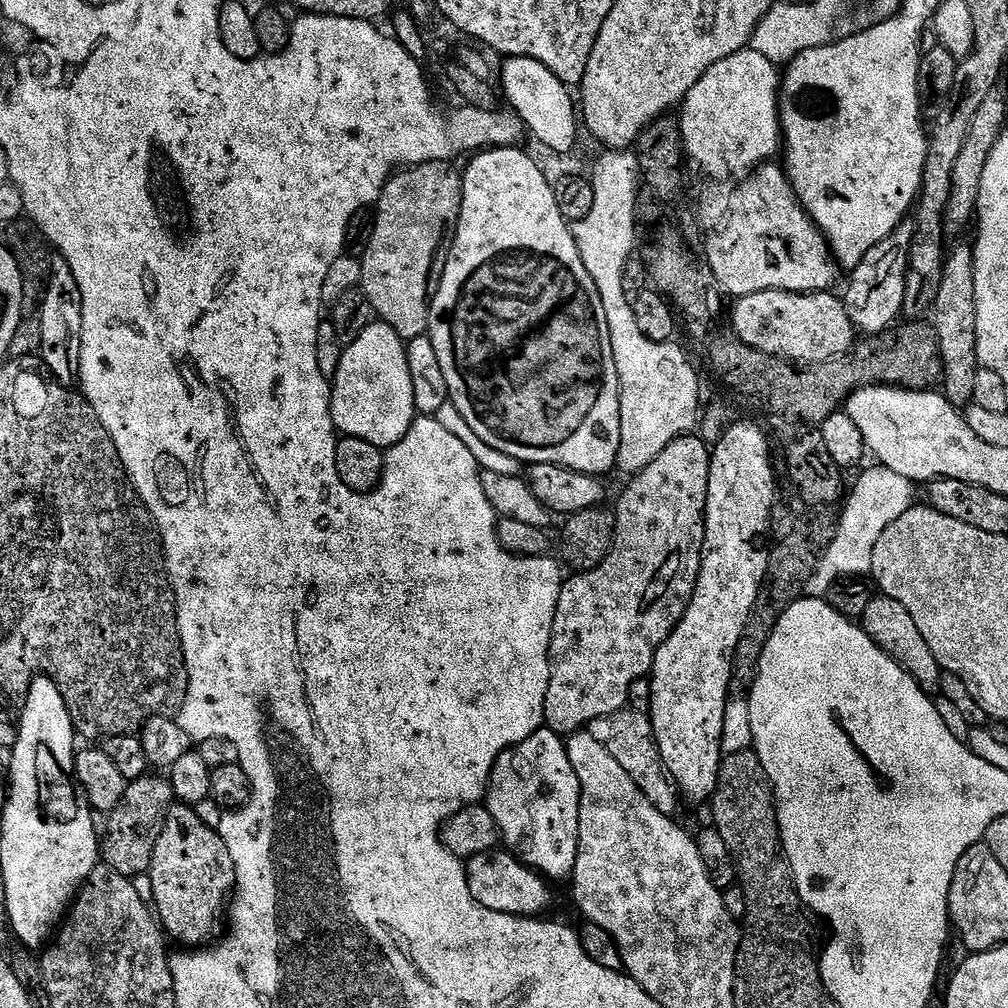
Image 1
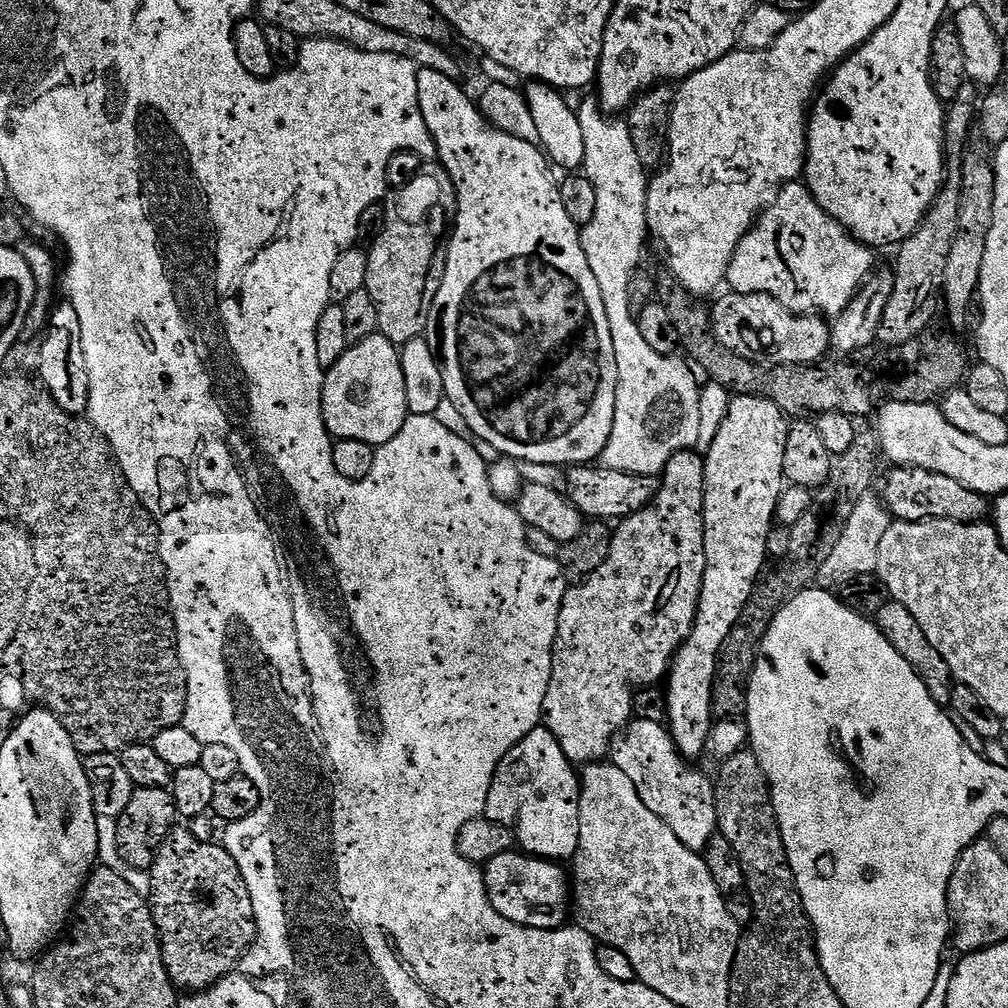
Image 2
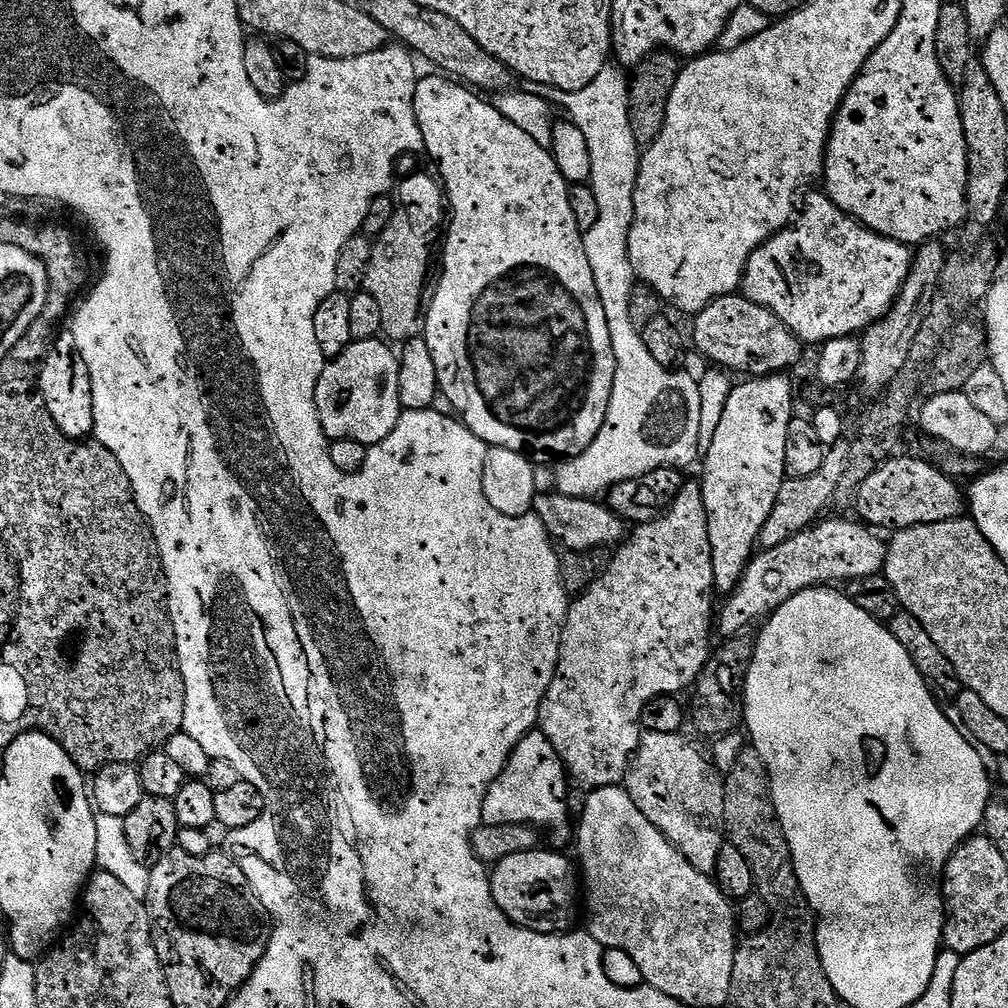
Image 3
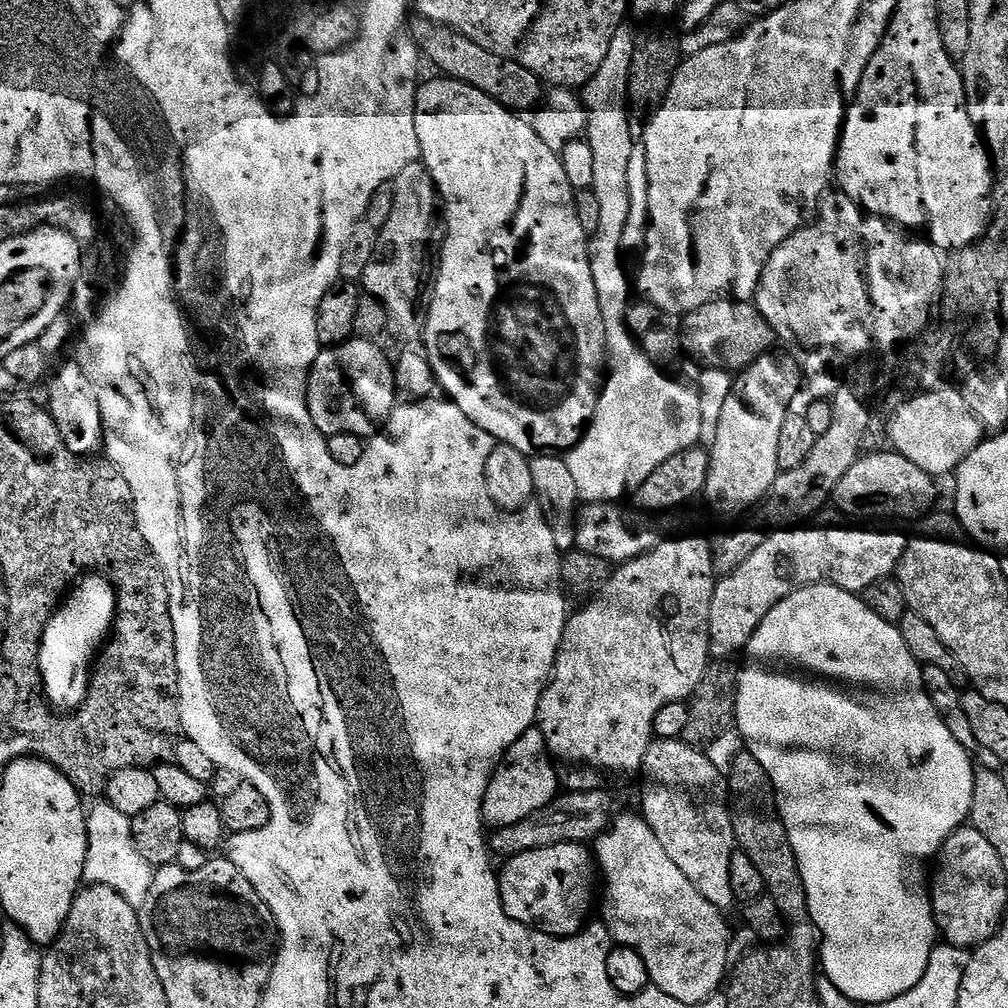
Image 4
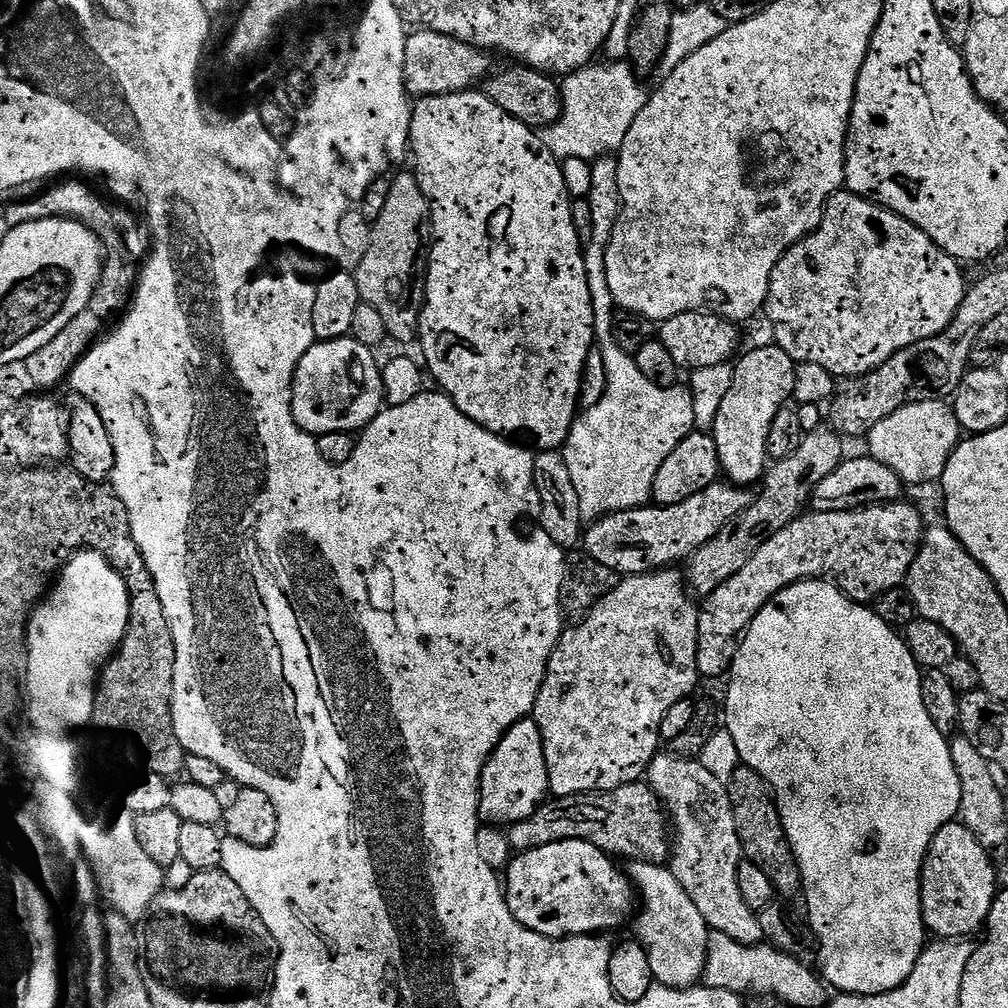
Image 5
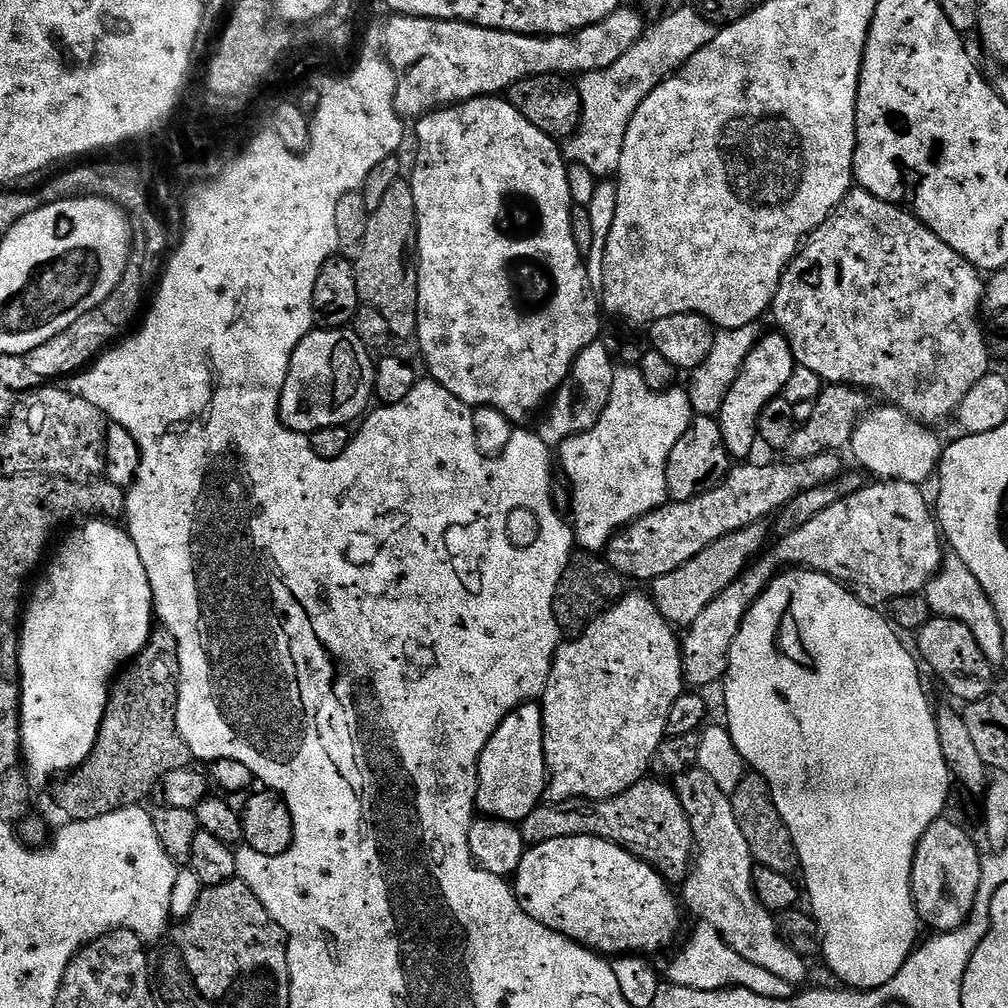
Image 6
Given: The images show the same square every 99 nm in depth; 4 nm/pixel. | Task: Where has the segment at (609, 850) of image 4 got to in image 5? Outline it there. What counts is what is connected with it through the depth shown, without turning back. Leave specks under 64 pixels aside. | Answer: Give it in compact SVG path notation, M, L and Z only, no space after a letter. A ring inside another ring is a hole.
M632 862L626 868L638 900L644 903L644 912L637 911L635 939L650 958L650 970L655 983L668 988L691 988L701 983L710 955L710 929L698 906L690 900L690 894L678 882L671 867L664 864Z

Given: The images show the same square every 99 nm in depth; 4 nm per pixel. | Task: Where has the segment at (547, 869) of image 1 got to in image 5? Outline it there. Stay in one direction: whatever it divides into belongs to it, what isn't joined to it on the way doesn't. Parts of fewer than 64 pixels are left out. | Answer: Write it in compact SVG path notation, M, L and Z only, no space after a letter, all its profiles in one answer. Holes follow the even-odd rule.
M519 720L498 742L480 779L480 819L488 826L511 826L530 818L549 799L548 767L536 721Z

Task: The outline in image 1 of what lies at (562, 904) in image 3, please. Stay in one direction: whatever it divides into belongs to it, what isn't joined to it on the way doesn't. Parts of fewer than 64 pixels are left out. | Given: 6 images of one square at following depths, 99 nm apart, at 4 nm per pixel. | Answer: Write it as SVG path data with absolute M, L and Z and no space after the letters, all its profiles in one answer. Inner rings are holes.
M493 850L467 857L466 878L470 894L474 894L486 910L494 910L498 914L540 918L552 904L553 885L507 850Z

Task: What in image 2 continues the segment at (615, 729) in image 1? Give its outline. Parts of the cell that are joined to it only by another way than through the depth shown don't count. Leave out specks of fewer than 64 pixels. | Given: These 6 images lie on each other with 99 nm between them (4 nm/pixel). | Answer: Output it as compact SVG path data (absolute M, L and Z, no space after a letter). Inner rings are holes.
M633 719L623 730L612 739L610 749L610 762L634 782L634 790L638 790L638 798L646 802L670 830L674 830L674 835L682 846L686 846L692 852L703 853L705 846L710 842L712 836L717 835L718 825L716 822L716 785L711 779L707 780L696 768L691 768L691 763L686 762L681 756L676 744L672 741L672 734L664 724L658 722L642 722Z

